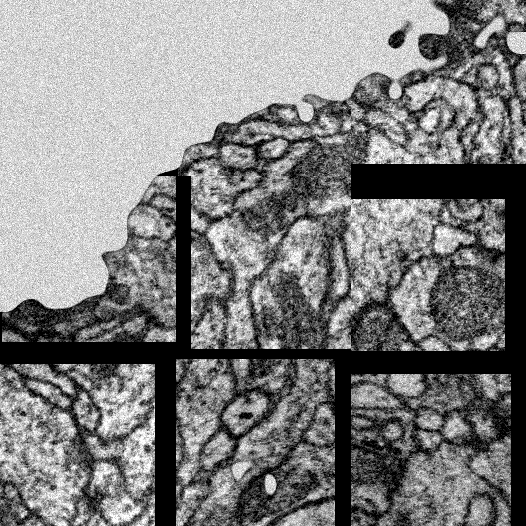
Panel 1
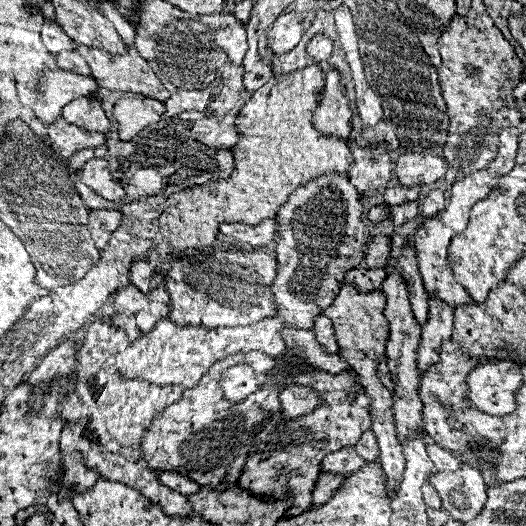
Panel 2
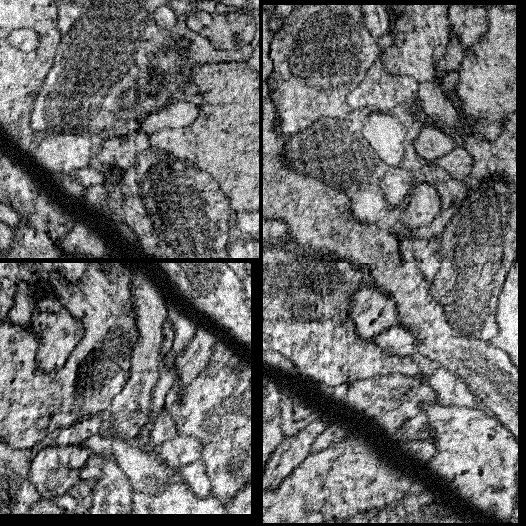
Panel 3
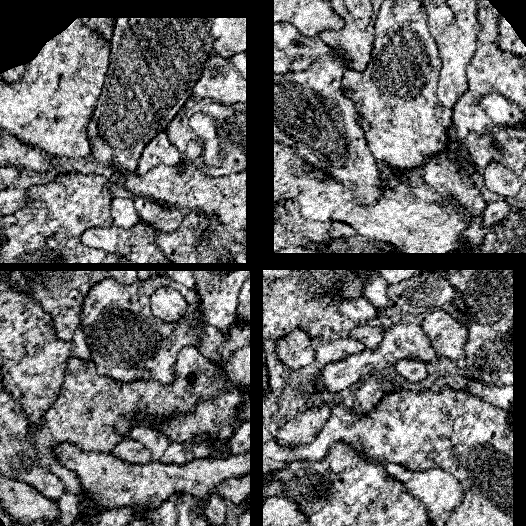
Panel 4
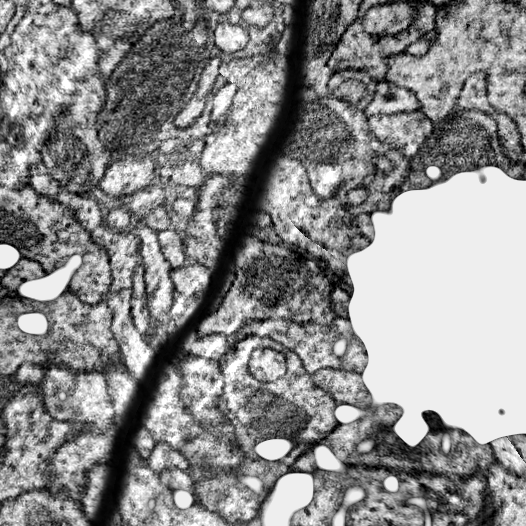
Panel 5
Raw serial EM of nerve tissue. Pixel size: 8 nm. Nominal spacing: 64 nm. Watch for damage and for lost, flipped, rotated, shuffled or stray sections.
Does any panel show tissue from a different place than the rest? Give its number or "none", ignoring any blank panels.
none

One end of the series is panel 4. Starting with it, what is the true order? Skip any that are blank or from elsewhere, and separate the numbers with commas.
4, 5, 2, 3, 1

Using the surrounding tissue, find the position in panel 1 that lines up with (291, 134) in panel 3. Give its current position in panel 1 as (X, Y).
(383, 291)

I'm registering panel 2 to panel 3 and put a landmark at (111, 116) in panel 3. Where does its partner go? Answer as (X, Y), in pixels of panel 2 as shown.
(380, 132)

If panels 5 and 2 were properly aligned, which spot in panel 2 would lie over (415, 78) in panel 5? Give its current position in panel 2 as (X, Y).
(69, 85)

